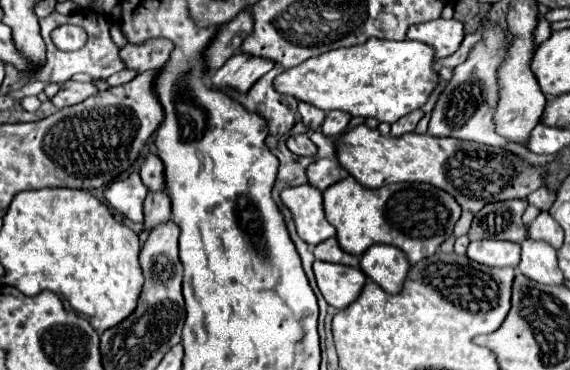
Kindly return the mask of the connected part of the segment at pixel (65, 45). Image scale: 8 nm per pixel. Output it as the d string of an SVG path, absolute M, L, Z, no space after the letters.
M62 25L52 31L52 41L62 51L76 51L86 45L88 35L78 25Z

